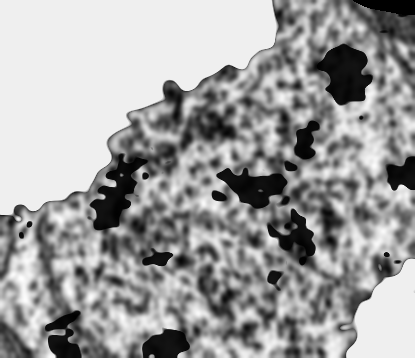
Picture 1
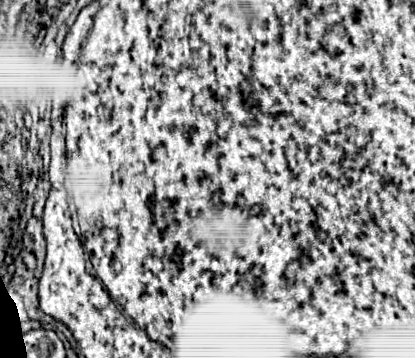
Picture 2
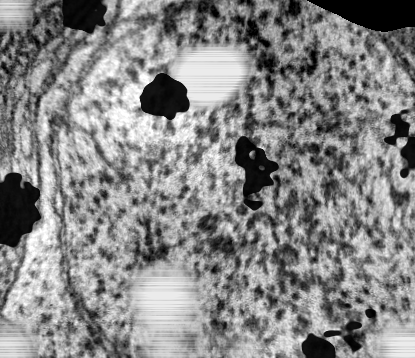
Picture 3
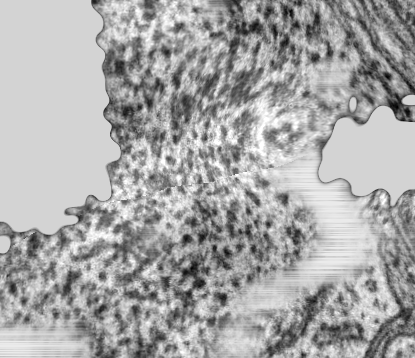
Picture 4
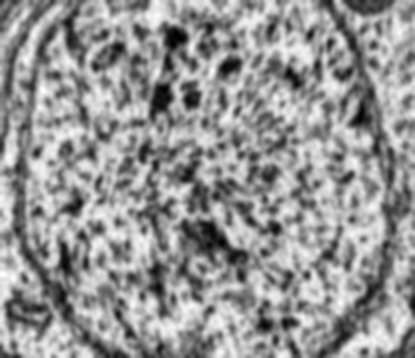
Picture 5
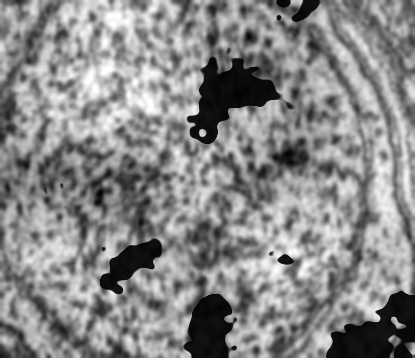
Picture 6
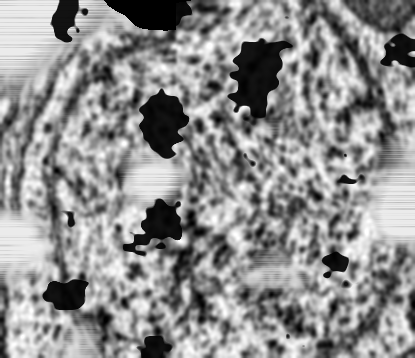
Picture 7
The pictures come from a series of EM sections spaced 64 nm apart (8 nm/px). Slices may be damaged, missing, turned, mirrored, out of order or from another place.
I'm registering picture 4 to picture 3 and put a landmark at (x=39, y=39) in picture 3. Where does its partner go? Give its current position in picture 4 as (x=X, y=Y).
(x=391, y=17)

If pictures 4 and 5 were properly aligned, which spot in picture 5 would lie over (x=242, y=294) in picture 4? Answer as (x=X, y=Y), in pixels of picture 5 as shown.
(x=116, y=283)

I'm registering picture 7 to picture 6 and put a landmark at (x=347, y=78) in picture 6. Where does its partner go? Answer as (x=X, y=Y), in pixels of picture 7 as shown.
(x=63, y=101)

